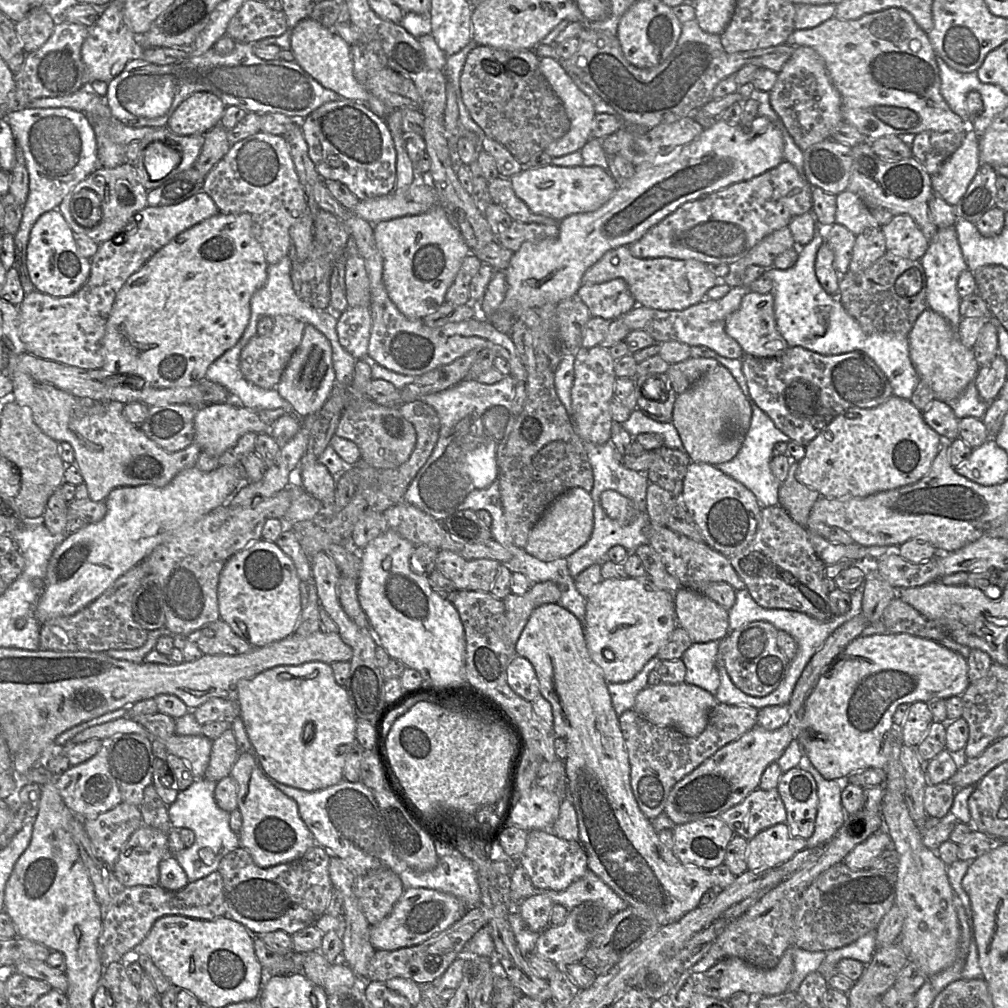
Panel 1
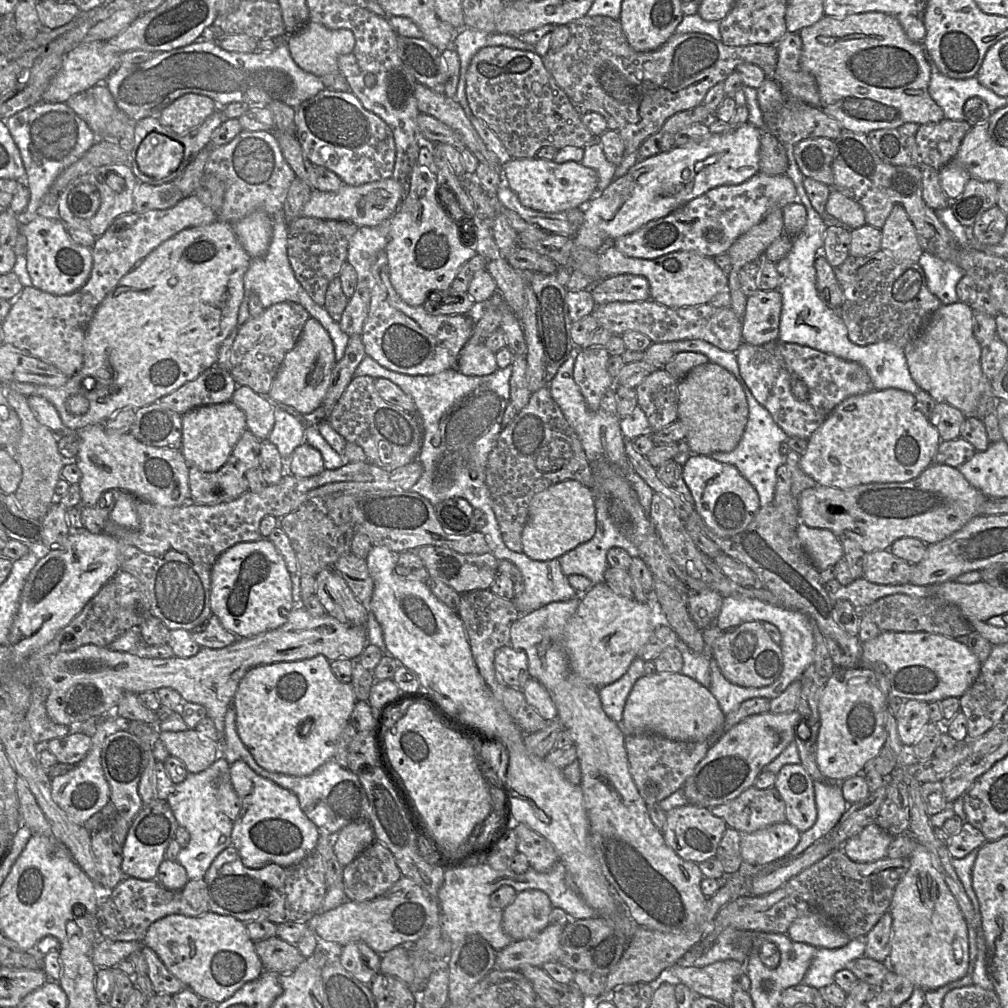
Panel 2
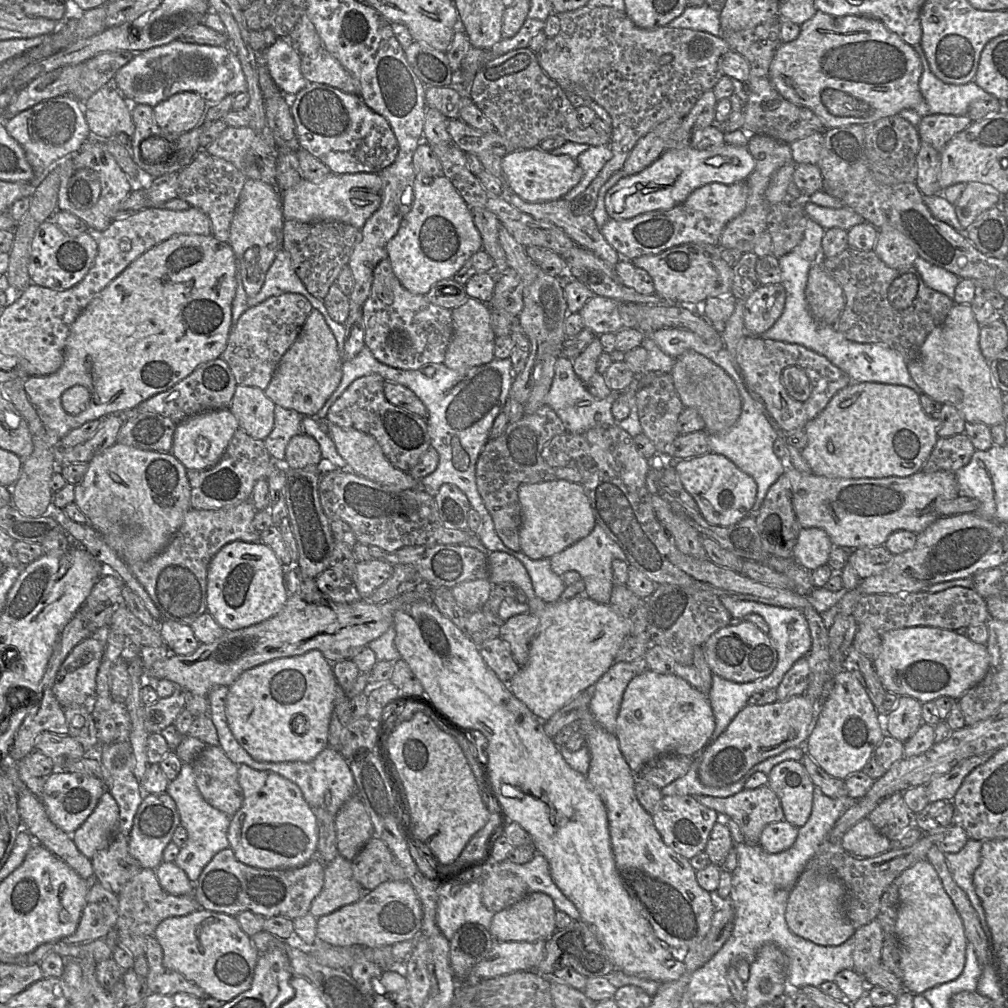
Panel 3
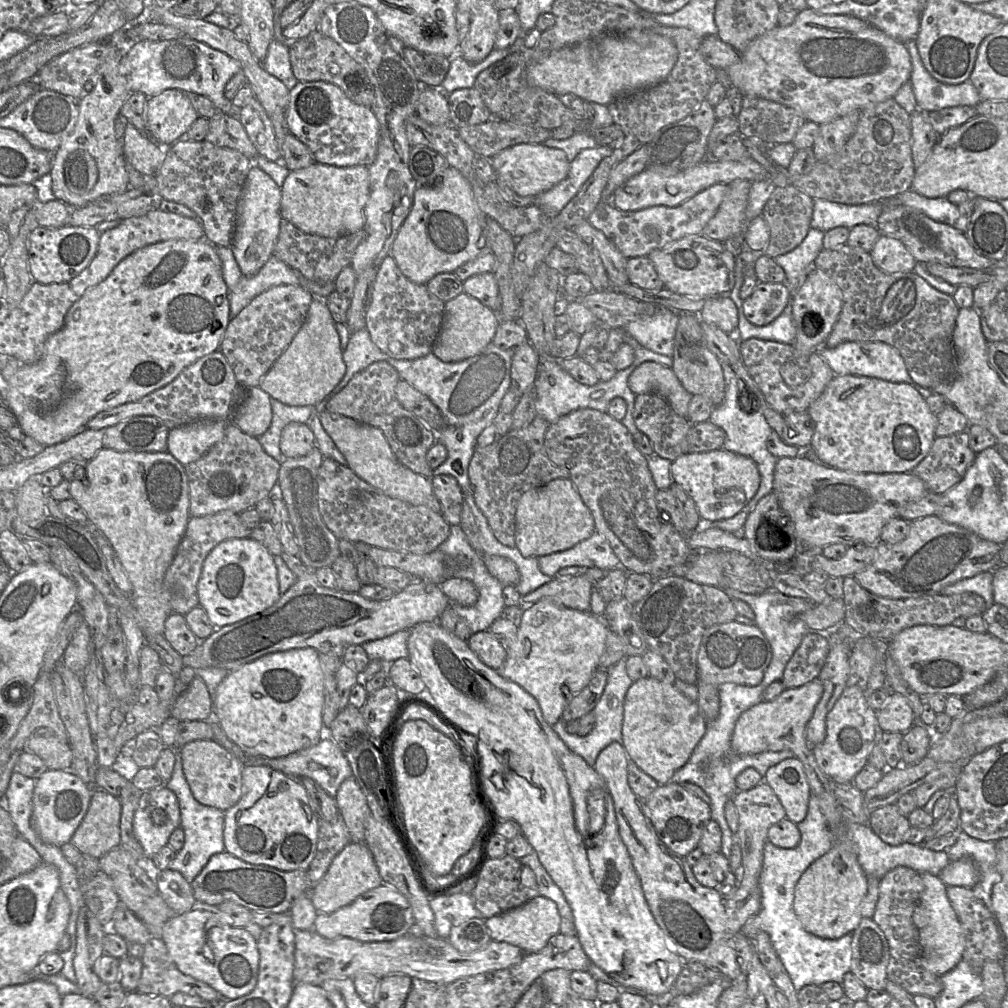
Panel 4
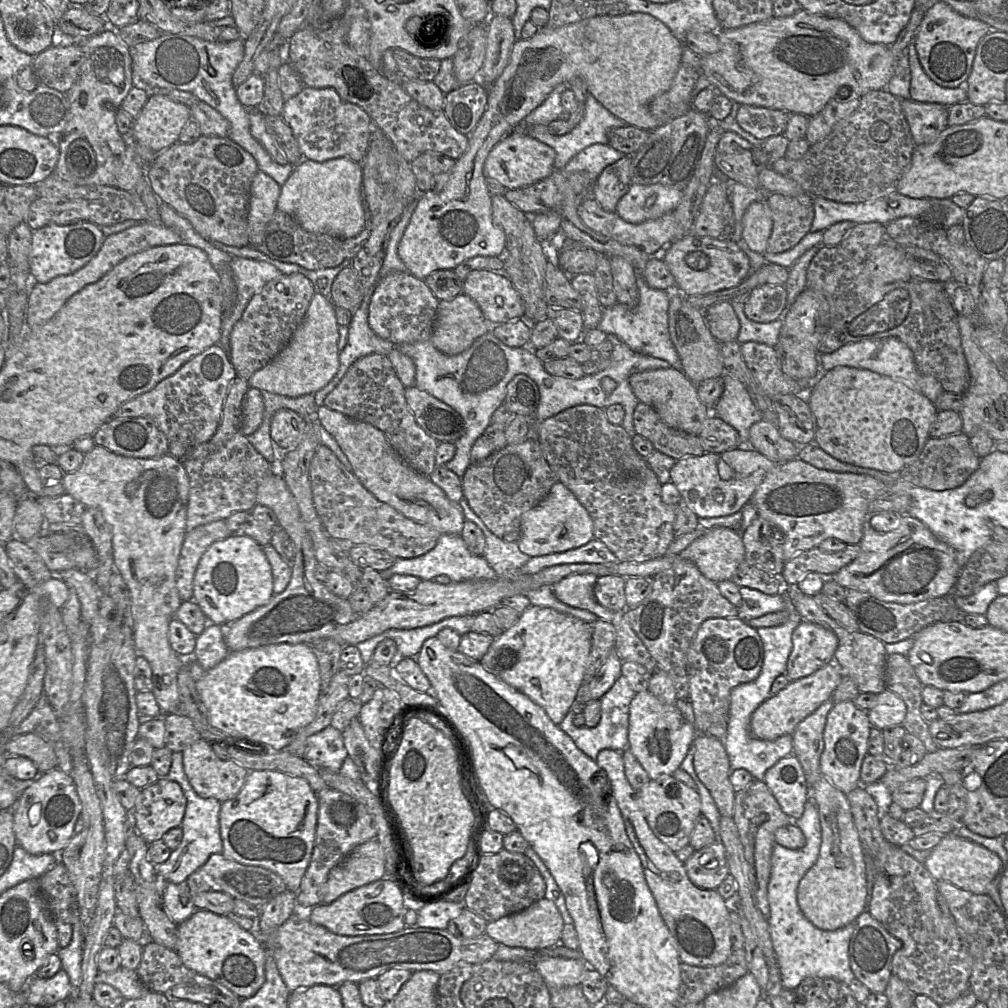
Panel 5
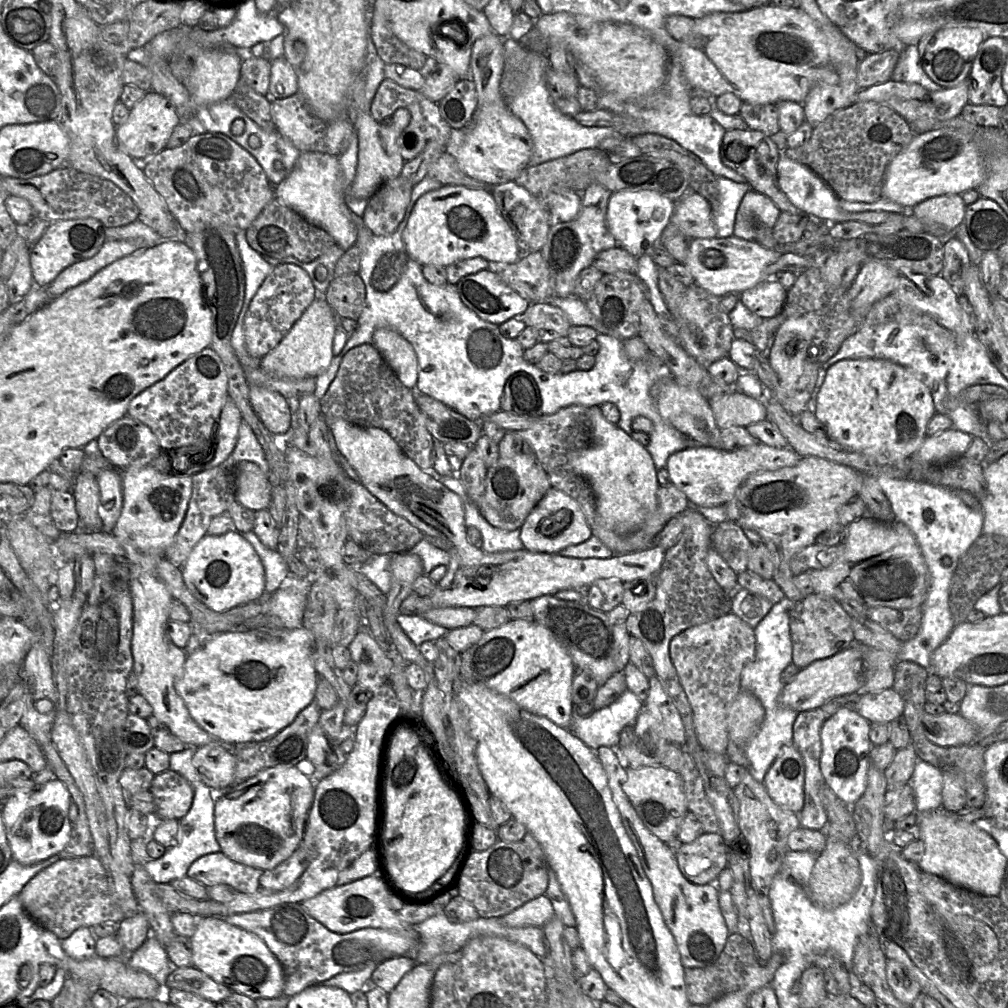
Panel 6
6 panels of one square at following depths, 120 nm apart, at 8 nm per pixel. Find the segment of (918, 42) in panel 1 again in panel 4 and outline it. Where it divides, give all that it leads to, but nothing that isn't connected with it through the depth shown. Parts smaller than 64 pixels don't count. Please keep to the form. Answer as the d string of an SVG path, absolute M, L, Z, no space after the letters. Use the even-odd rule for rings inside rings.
M810 8L798 12L791 25L778 25L754 39L740 54L739 60L726 69L735 91L742 97L758 97L780 103L801 113L806 121L818 125L894 98L898 90L910 81L911 71L911 57L905 43L857 17L821 14Z

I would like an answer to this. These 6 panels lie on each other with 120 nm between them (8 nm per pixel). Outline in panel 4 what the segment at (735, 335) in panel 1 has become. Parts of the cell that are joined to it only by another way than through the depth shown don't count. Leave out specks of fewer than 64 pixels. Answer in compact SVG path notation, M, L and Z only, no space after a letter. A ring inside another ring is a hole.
M759 282L753 293L743 301L746 319L756 326L773 322L791 300L791 289L787 283Z

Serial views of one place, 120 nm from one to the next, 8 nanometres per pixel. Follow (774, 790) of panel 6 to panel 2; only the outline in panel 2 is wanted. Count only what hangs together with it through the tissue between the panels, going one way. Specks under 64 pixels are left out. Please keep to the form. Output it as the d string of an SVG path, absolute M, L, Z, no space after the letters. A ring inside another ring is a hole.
M786 764L776 774L774 788L785 803L786 822L801 833L817 819L814 780L801 764Z

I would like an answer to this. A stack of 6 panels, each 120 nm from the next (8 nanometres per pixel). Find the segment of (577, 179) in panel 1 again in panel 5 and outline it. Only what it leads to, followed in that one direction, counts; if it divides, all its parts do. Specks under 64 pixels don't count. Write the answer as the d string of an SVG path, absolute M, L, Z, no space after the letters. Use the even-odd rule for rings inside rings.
M517 128L506 135L489 152L483 167L485 178L499 182L506 189L517 189L548 177L554 170L555 150Z

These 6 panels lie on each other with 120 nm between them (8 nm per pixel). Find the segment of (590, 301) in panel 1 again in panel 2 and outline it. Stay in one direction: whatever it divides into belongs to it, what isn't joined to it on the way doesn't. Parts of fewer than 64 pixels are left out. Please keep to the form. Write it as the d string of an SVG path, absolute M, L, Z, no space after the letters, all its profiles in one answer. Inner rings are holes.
M619 274L600 280L590 289L596 305L615 301L639 302L650 299L650 287L643 276Z

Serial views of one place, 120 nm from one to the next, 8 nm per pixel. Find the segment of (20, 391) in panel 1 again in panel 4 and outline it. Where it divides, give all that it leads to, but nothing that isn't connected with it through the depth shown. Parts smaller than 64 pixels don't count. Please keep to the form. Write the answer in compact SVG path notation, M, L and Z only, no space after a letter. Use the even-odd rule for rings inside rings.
M109 448L100 449L96 455L87 462L85 474L82 479L72 480L69 484L71 498L84 510L88 520L92 523L110 542L115 550L126 574L133 586L132 603L142 619L142 628L147 633L163 634L166 619L172 614L169 602L167 601L167 593L163 589L163 579L165 573L172 563L179 543L181 542L188 520L189 513L189 487L188 478L184 466L180 464L169 452L135 452L125 451L119 452Z

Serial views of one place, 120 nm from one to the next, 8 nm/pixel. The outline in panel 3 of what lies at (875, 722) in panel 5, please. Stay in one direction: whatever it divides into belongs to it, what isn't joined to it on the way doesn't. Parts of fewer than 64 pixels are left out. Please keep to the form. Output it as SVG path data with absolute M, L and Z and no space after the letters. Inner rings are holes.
M906 695L899 696L895 709L883 719L886 734L902 742L912 737L922 723L922 703Z

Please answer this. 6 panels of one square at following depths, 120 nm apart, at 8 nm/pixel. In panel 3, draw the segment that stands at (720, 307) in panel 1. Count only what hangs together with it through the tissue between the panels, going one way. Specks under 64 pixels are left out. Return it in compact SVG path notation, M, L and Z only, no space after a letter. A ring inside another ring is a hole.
M593 295L578 312L585 328L595 335L616 333L624 328L619 314L620 304L615 299Z

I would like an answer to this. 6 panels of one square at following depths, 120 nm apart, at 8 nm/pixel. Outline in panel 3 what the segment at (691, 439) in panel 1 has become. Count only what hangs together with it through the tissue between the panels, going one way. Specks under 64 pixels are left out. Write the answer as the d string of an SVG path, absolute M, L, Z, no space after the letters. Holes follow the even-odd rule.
M689 350L675 359L670 374L683 406L698 411L709 434L722 434L735 424L742 411L741 396L732 377L720 366Z

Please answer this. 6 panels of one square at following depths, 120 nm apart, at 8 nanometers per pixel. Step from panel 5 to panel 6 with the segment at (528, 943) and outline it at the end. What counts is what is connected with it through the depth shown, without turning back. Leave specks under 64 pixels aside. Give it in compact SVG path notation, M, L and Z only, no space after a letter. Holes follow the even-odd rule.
M541 895L508 913L500 920L508 927L533 926L543 928L555 915L550 900Z

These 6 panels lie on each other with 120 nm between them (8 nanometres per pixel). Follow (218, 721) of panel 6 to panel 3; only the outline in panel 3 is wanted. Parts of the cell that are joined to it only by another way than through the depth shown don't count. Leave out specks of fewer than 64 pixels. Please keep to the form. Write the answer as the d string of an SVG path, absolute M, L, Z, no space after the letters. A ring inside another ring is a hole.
M319 650L303 655L271 660L244 671L229 687L225 715L237 742L256 761L310 762L328 747L328 731L335 699L337 680L332 663Z

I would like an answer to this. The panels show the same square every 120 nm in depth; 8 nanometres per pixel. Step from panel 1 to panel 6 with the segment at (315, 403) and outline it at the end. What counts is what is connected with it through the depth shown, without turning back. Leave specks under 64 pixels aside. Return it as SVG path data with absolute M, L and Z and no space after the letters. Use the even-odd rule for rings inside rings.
M317 295L302 316L280 343L260 360L260 367L277 377L301 379L317 377L325 371L333 358L333 339L338 328L338 317L323 296Z

